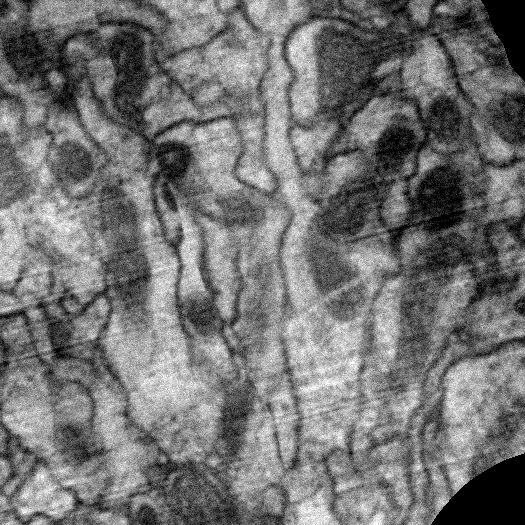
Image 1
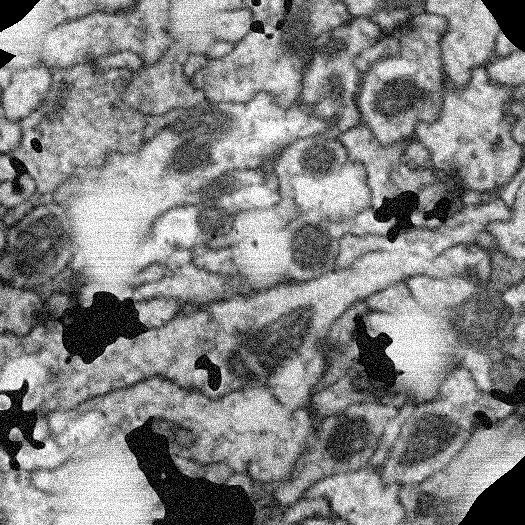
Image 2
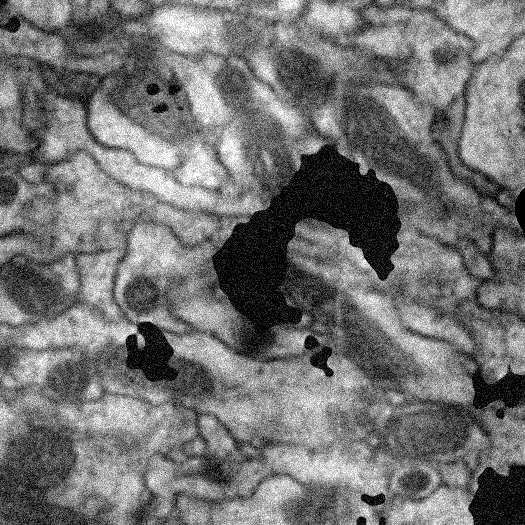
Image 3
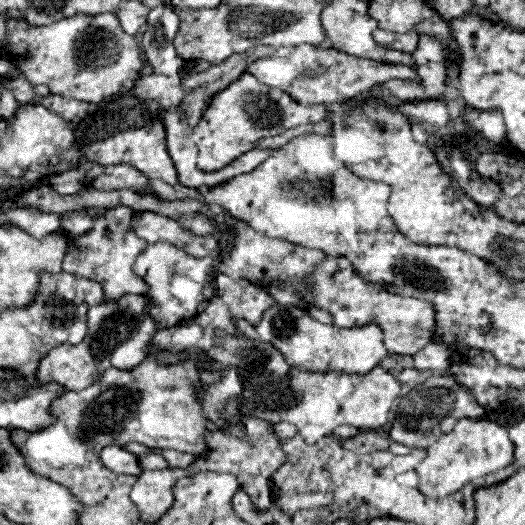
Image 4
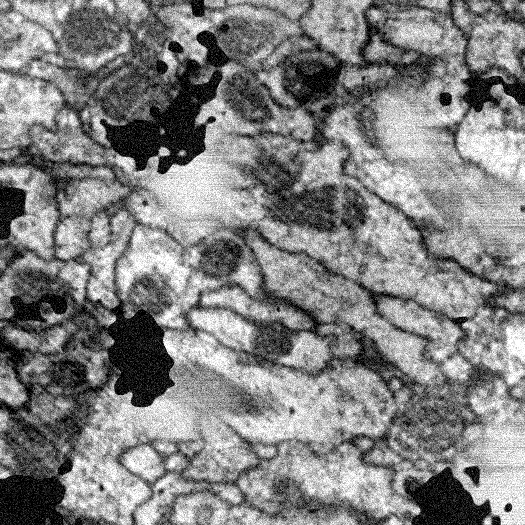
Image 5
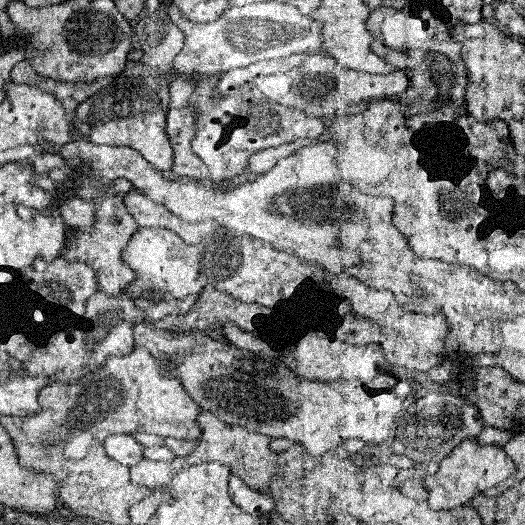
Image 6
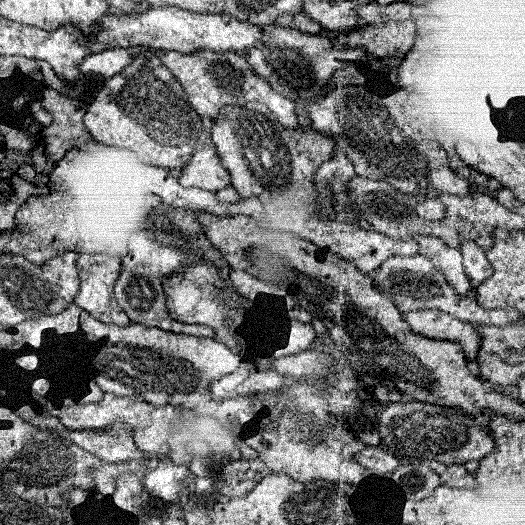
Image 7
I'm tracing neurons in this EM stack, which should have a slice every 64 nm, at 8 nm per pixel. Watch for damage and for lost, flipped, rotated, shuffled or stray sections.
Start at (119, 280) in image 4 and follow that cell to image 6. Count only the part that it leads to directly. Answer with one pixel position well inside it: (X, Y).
(102, 249)

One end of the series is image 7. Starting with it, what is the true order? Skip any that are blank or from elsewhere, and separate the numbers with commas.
7, 3, 1, 5, 2, 6, 4

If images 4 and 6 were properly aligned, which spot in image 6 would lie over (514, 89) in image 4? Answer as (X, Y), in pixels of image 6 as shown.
(518, 103)

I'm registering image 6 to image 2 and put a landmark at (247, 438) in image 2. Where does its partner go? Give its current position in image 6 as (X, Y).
(390, 148)

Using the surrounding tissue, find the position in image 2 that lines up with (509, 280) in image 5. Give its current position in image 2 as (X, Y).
(72, 410)

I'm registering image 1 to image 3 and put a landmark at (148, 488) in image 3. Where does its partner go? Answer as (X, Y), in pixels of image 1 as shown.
(14, 285)

